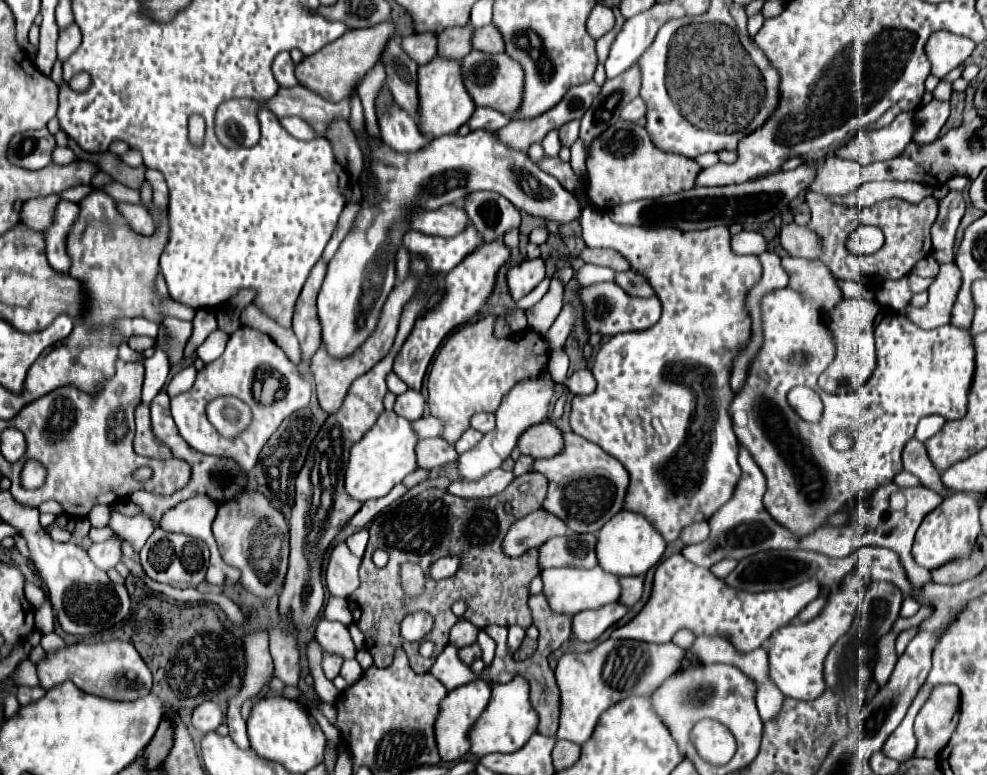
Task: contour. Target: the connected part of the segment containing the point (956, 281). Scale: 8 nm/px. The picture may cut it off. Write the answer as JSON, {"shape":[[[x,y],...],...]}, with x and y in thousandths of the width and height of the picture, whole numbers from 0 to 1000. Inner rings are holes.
{"shape":[[[968,339],[953,342],[951,355],[941,368],[941,388],[937,396],[923,396],[911,401],[911,406],[919,409],[925,419],[941,427],[961,417],[961,401],[966,396],[966,386],[970,381],[970,370],[974,368],[974,352]]]}

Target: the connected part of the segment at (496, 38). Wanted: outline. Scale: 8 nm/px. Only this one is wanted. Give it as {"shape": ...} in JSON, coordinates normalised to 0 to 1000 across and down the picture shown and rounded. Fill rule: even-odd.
{"shape":[[[493,32],[483,37],[483,45],[479,45],[479,61],[485,66],[495,66],[495,68],[510,68],[512,66],[512,53],[508,40],[504,35]]]}

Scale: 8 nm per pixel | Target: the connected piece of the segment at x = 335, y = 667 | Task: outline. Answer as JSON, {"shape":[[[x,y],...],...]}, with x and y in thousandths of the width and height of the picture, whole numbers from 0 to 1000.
{"shape":[[[327,840],[327,853],[325,853],[325,861],[329,866],[329,874],[331,876],[339,876],[345,866],[345,858],[348,858],[348,848],[345,845],[339,845],[339,843],[333,843],[333,840]]]}

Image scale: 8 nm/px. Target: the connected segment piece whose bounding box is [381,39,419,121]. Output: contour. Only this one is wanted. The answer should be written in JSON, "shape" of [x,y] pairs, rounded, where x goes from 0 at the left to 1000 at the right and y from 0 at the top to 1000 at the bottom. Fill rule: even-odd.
{"shape":[[[396,50],[390,71],[386,74],[392,89],[390,110],[398,120],[400,133],[412,143],[420,156],[425,154],[425,120],[422,120],[422,81],[418,81],[408,66],[402,50]]]}

